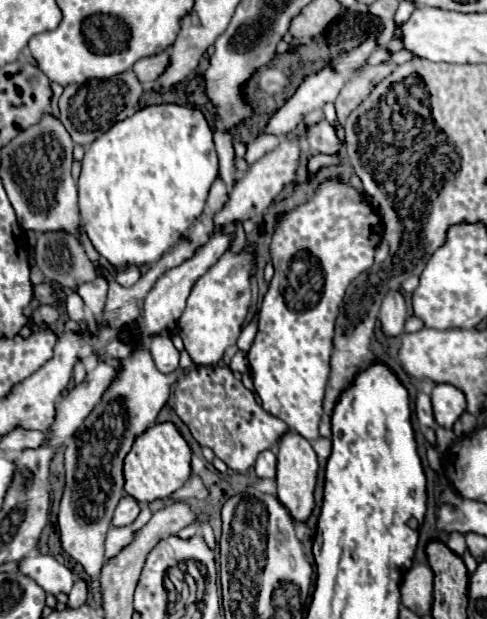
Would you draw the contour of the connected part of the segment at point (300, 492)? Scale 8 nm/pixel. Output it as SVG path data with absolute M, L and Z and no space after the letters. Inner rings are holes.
M294 431L286 433L280 441L280 451L278 451L276 485L278 485L278 501L288 509L292 521L304 523L314 509L316 471L318 471L318 461L316 461L316 453L314 453L312 445Z

